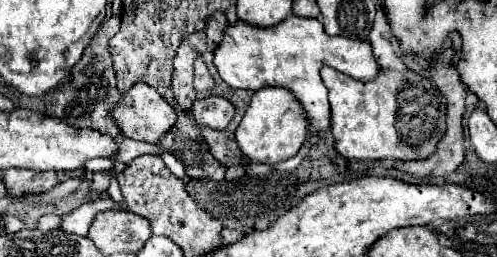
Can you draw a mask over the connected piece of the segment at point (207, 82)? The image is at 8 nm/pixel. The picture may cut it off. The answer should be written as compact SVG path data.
M199 59L199 65L195 67L195 81L193 81L193 85L197 87L197 91L207 91L207 89L213 87L213 77L209 75L203 59Z

